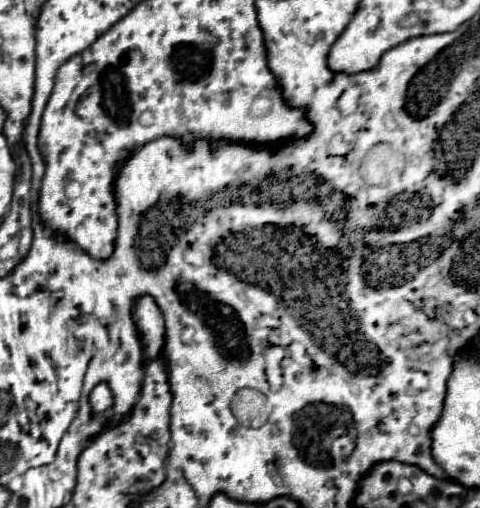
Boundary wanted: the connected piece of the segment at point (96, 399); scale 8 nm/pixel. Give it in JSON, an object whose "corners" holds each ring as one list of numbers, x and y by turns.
{"corners":[[98,384,94,390,92,390,89,397,90,406,92,406,93,413,104,412,104,410,110,410,112,408,112,392,106,384]]}

